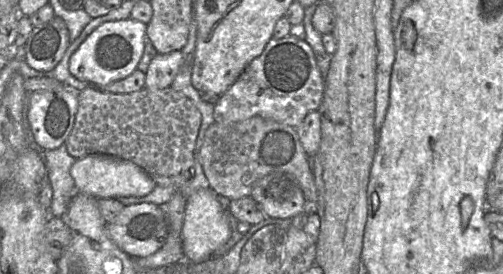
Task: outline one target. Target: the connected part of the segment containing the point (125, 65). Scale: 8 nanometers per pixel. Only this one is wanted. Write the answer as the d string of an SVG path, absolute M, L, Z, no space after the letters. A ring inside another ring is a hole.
M131 18L99 25L72 54L69 61L70 73L79 80L102 87L124 79L137 69L143 55L146 27L147 24Z

